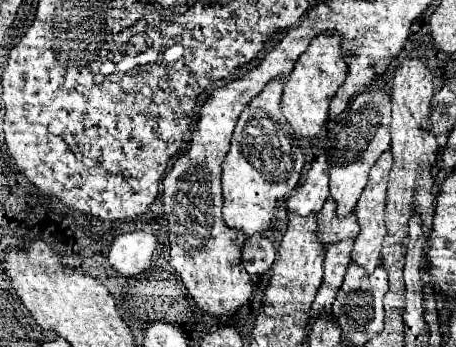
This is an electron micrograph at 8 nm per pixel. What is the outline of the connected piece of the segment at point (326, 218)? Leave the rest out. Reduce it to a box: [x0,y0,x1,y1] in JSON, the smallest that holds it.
[317,197,359,245]

